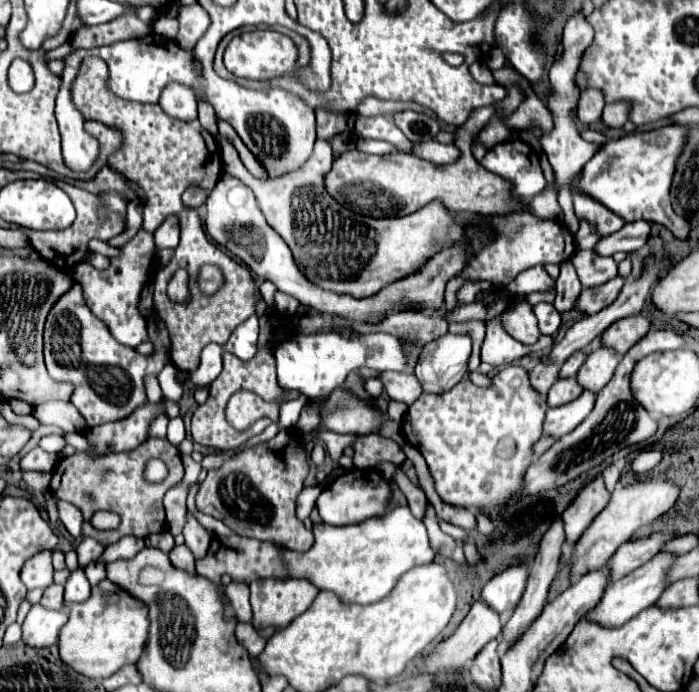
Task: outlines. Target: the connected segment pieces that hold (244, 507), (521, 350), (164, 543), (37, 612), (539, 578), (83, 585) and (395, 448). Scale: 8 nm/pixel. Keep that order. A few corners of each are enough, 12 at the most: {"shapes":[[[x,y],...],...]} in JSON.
{"shapes":[[[300,433],[208,471],[196,509],[304,553],[310,461]],[[500,319],[486,322],[480,359],[502,367],[528,353],[550,353],[552,337],[522,345],[502,329]],[[168,531],[144,539],[148,547],[158,547],[166,555],[174,549]],[[34,605],[22,623],[22,641],[50,647],[66,623],[66,611]],[[564,521],[542,535],[526,591],[502,629],[512,645],[546,605],[564,547]],[[84,569],[72,571],[64,601],[84,601],[90,583]],[[370,433],[354,443],[354,467],[402,465],[396,441]]]}

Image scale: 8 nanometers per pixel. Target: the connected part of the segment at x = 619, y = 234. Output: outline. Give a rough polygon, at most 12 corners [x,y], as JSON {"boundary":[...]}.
{"boundary":[[648,221],[624,223],[594,251],[608,257],[638,251],[650,237]]}

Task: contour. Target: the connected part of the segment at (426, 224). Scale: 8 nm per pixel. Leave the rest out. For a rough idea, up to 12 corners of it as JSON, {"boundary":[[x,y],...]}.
{"boundary":[[328,139],[300,171],[254,179],[228,141],[224,171],[254,191],[300,271],[372,297],[462,225],[432,201],[362,217],[324,189]]}

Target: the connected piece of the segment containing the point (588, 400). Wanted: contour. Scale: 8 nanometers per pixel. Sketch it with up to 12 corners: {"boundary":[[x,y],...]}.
{"boundary":[[596,395],[548,409],[544,433],[560,439],[588,417]]}

